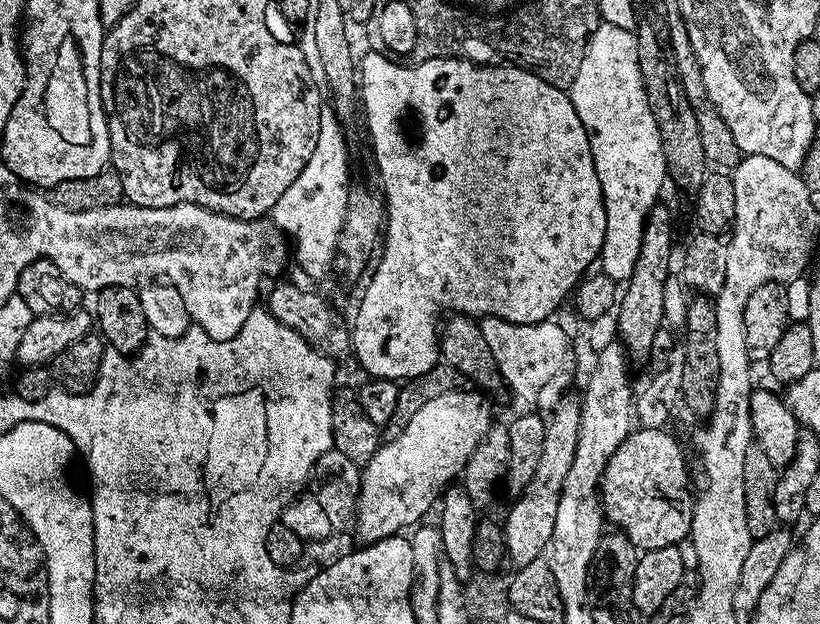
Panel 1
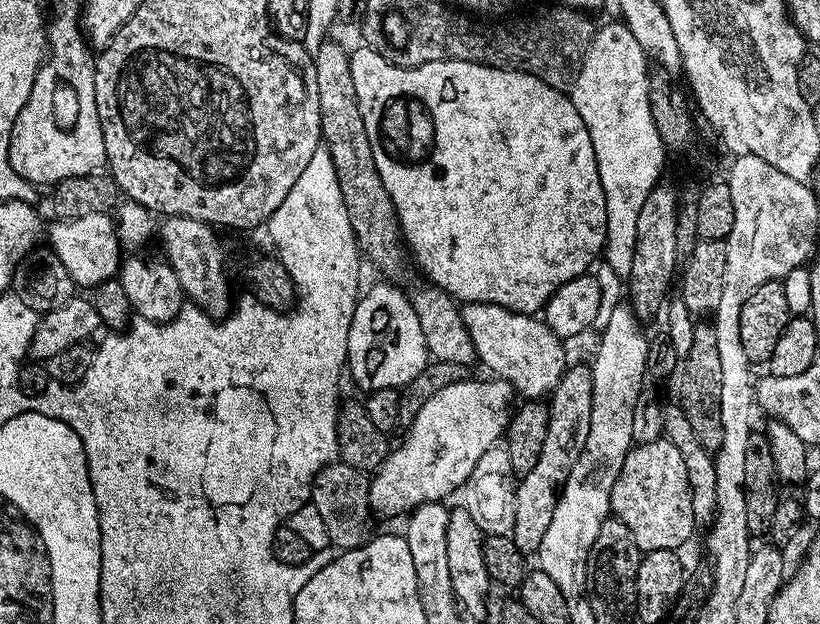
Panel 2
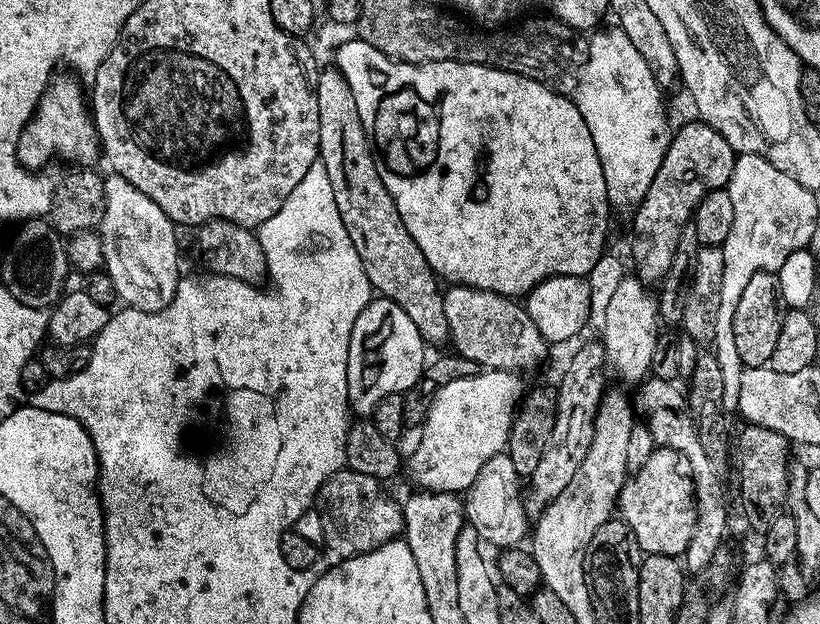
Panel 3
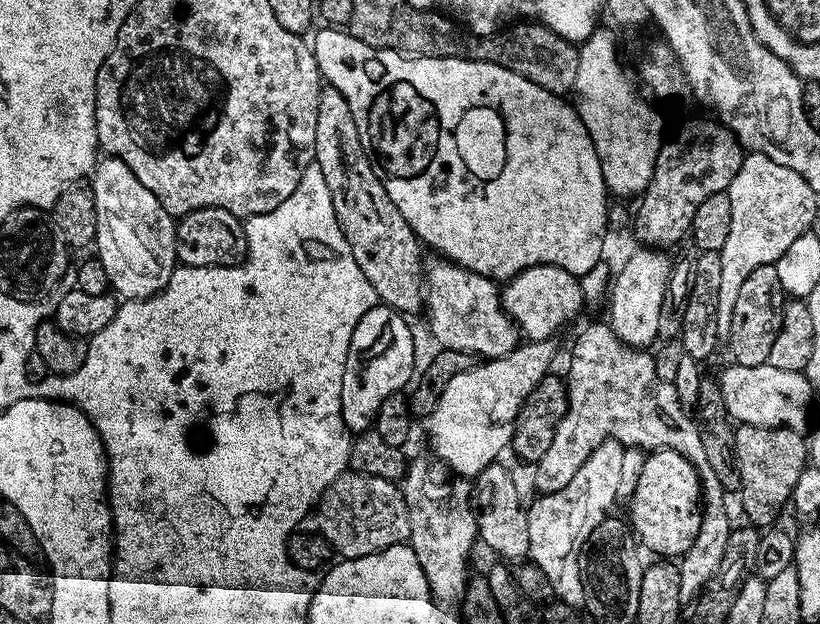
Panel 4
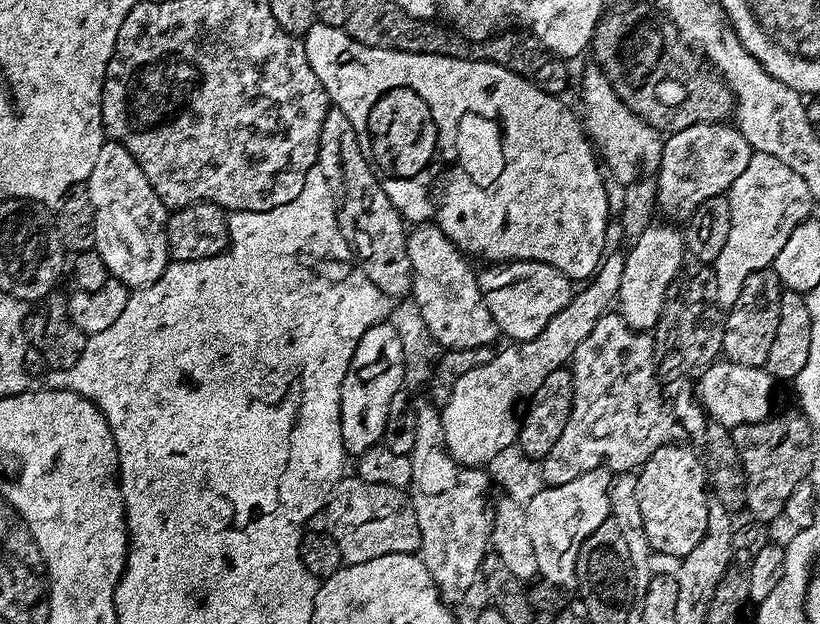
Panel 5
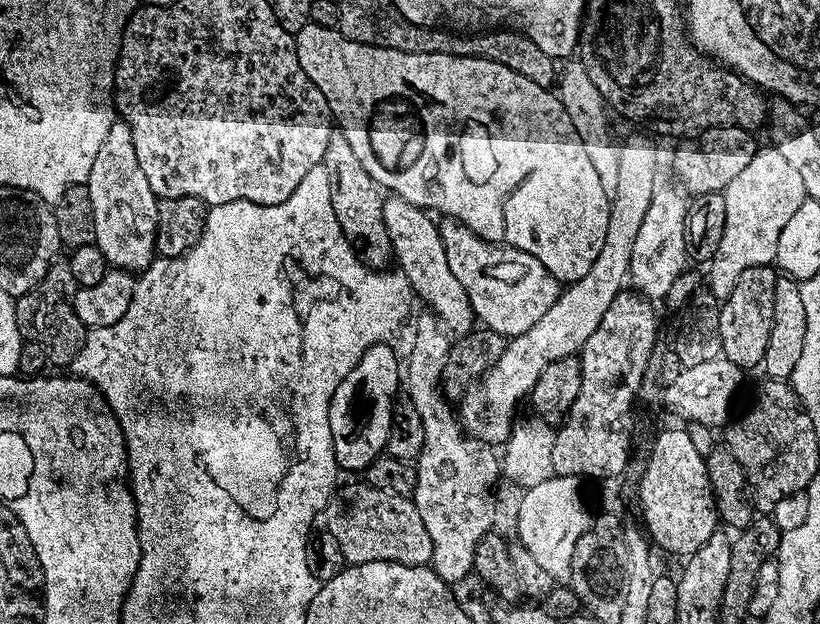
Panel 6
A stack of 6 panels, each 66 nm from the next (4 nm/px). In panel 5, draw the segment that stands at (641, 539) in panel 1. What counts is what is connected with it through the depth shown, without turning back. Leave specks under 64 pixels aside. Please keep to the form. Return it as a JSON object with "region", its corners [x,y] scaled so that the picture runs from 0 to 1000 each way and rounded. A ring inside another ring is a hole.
{"region":[[[816,715],[798,728],[779,752],[777,795],[782,804],[783,837],[794,883],[833,894],[856,869],[863,848],[866,784],[859,739],[843,716]],[[846,726],[849,726],[849,731]]]}

